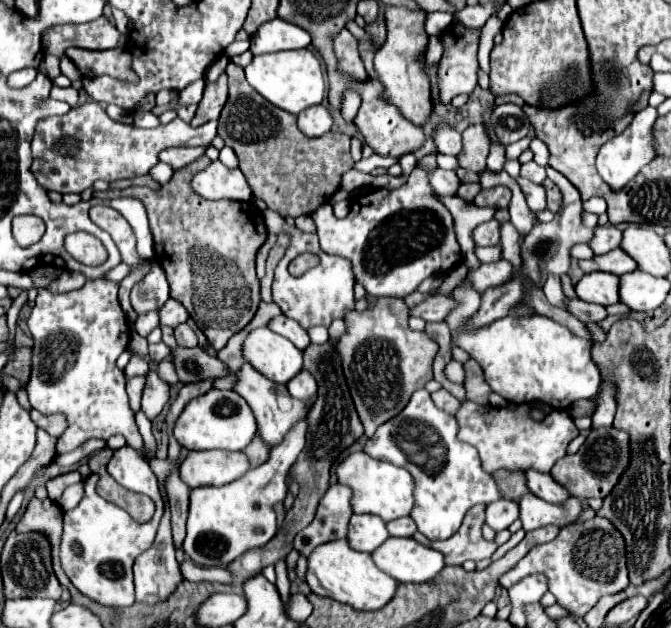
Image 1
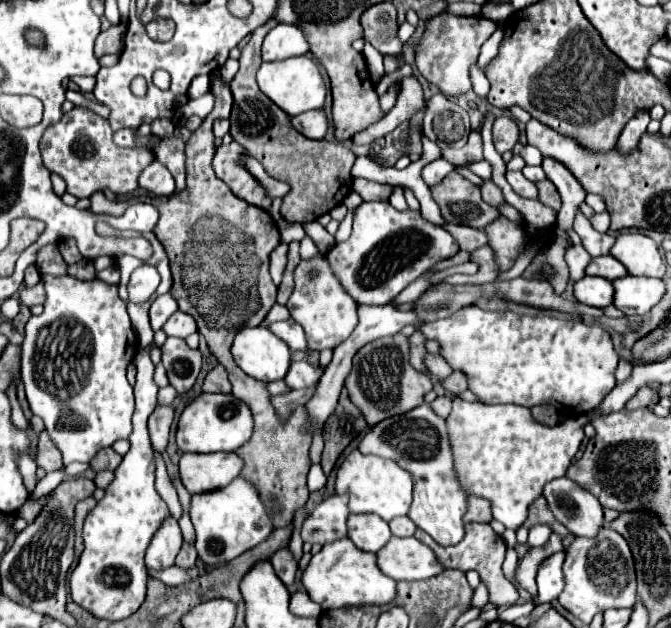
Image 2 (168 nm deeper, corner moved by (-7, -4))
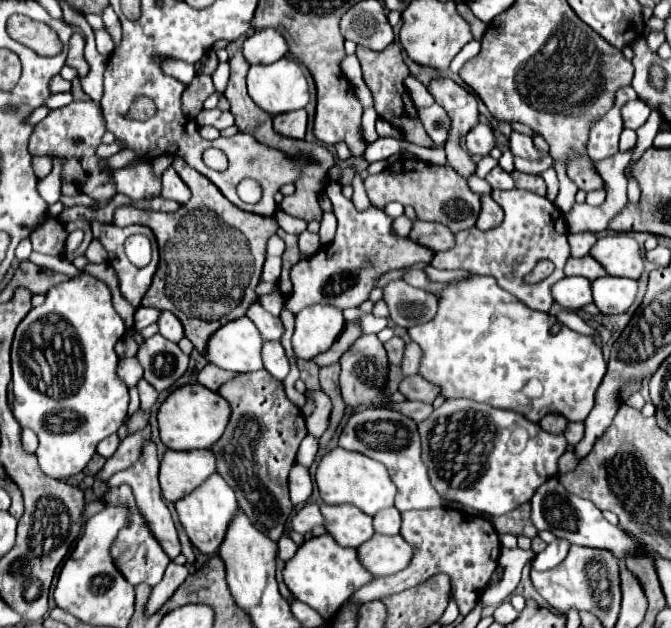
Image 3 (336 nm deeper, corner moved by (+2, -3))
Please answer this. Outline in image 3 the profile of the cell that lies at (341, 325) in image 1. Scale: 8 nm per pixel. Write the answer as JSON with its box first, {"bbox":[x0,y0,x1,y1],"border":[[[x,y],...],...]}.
{"bbox":[262,341,290,381],"border":[[[266,341],[264,343],[262,361],[264,361],[266,371],[278,381],[284,381],[286,375],[290,373],[290,361],[284,353],[284,347],[278,341]]]}

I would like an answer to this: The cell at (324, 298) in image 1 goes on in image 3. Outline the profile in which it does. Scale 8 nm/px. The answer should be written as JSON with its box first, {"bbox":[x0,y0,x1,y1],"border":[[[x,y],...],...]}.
{"bbox":[292,303,344,359],"border":[[[316,303],[296,315],[292,349],[298,359],[312,359],[332,347],[344,331],[342,311],[334,305]]]}

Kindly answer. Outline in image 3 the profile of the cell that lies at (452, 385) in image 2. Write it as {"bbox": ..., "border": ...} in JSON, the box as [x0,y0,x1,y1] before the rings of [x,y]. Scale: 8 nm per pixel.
{"bbox":[400,375,440,403],"border":[[[414,375],[414,377],[406,377],[400,385],[400,391],[412,399],[412,401],[426,401],[432,403],[436,399],[436,395],[440,393],[440,387],[426,381],[422,375]]]}

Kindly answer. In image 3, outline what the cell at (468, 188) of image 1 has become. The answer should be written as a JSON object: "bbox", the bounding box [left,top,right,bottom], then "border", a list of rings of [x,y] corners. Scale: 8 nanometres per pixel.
{"bbox":[364,159,480,233],"border":[[[398,159],[382,173],[368,175],[364,185],[374,207],[384,209],[384,205],[390,201],[412,205],[418,219],[442,223],[454,233],[474,227],[480,213],[480,195],[472,193],[466,179],[460,177],[450,165],[432,165],[418,159]]]}

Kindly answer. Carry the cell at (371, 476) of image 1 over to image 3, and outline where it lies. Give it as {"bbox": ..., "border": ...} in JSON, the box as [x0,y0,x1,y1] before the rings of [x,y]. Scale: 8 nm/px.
{"bbox":[316,447,396,515],"border":[[[342,447],[332,449],[326,453],[316,469],[316,485],[320,489],[320,497],[328,505],[342,505],[350,503],[362,509],[366,515],[376,515],[382,509],[388,509],[394,505],[396,487],[390,479],[386,467],[362,453],[352,453]]]}

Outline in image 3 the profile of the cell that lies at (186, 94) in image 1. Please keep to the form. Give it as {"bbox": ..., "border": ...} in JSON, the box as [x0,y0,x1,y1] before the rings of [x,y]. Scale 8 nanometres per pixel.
{"bbox":[164,61,196,85],"border":[[[166,61],[164,71],[168,71],[174,79],[182,81],[184,85],[190,85],[190,81],[196,77],[196,69],[194,69],[194,65],[184,63],[184,61],[170,61],[170,63]]]}

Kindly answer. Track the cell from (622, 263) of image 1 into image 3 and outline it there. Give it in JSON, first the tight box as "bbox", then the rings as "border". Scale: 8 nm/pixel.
{"bbox":[564,255,606,281],"border":[[[586,255],[586,257],[570,257],[564,267],[564,273],[566,275],[582,275],[582,277],[594,281],[598,277],[604,277],[606,269],[592,255]]]}

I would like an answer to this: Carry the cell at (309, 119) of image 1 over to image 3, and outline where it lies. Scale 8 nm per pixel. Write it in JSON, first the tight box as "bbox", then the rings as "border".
{"bbox":[274,109,308,139],"border":[[[298,109],[298,111],[290,111],[290,113],[282,113],[274,117],[274,129],[284,137],[304,139],[306,125],[308,125],[306,109]]]}

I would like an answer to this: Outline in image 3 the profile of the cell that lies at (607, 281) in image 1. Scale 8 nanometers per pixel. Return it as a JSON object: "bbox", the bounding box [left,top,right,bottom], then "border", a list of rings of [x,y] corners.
{"bbox":[552,277,592,311],"border":[[[564,277],[552,287],[552,297],[560,307],[576,311],[592,303],[592,285],[582,277]]]}

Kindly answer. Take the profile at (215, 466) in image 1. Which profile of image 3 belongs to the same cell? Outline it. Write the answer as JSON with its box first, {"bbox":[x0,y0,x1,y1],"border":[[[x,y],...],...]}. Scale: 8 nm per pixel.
{"bbox":[160,449,216,501],"border":[[[168,449],[160,461],[160,487],[168,501],[178,501],[194,491],[212,473],[216,473],[214,453],[208,451],[172,451]]]}

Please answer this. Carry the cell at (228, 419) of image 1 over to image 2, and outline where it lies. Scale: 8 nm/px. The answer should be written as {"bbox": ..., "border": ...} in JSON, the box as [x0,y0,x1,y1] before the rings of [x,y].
{"bbox":[177,394,253,452],"border":[[[199,394],[189,402],[177,424],[177,446],[181,452],[235,452],[253,432],[253,418],[241,400],[233,394]]]}

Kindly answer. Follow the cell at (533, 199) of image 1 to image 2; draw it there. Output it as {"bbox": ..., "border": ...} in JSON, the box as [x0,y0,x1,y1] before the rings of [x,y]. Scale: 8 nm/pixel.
{"bbox":[507,172,537,198],"border":[[[507,172],[507,182],[523,198],[537,198],[537,188],[521,172]]]}

